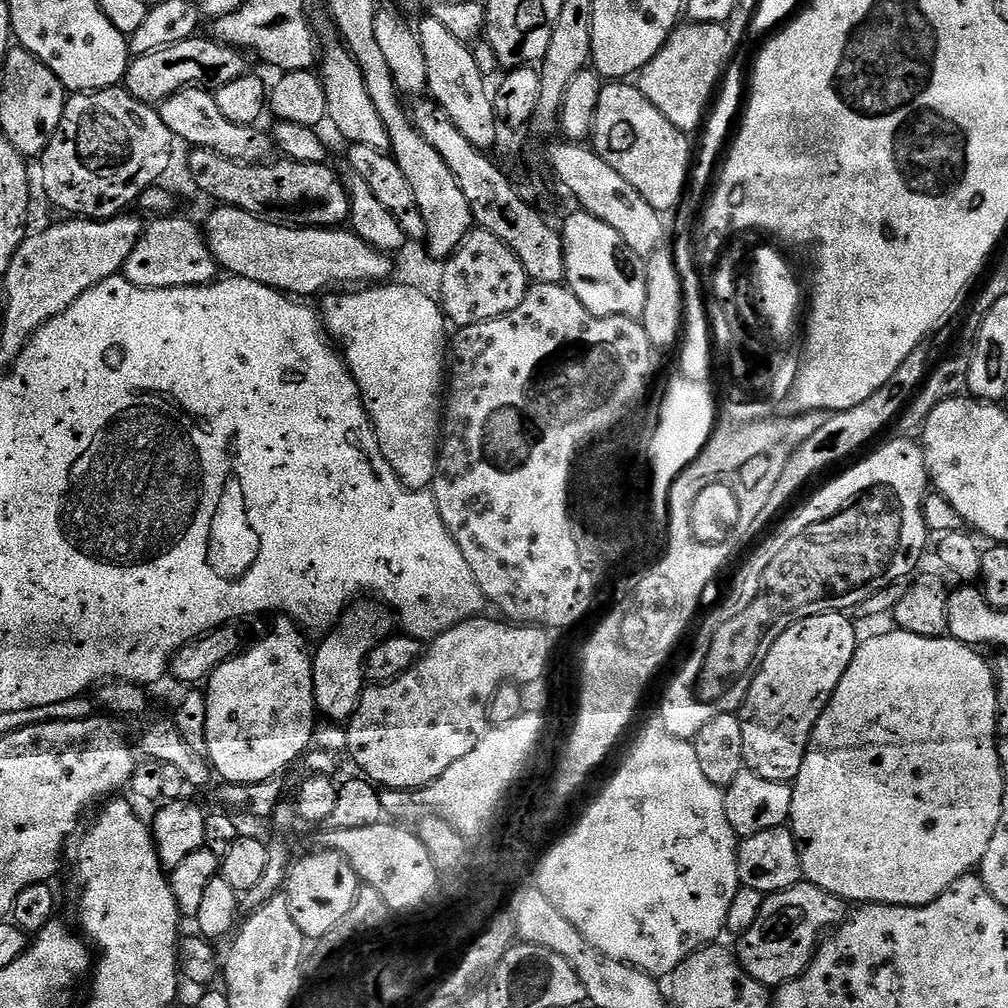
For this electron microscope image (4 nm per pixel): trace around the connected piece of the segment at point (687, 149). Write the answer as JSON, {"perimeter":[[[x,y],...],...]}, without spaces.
{"perimeter":[[[608,82],[601,87],[590,137],[591,147],[622,178],[630,182],[658,213],[667,214],[671,208],[679,209],[686,195],[686,189],[690,184],[690,165],[694,160],[694,148],[688,145],[688,140],[689,137],[678,131],[674,122],[670,122],[666,114],[662,114],[662,110],[654,106],[654,102],[650,102],[640,93],[635,83]]]}

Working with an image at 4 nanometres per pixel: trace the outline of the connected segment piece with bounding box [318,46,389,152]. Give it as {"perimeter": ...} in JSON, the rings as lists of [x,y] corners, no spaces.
{"perimeter":[[[325,47],[318,61],[318,75],[328,107],[327,123],[332,123],[337,134],[348,144],[372,146],[374,150],[388,152],[386,126],[382,126],[382,117],[378,115],[378,110],[370,98],[370,90],[366,90],[366,78],[347,47],[339,47]]]}

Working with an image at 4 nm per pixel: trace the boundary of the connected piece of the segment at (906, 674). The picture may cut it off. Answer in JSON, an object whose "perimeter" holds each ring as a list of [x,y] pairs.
{"perimeter":[[[899,630],[891,631],[892,632],[884,632],[881,636],[872,636],[865,644],[863,641],[863,643],[857,647],[854,658],[846,670],[846,674],[842,674],[842,682],[838,682],[838,690],[834,690],[834,694],[830,698],[826,710],[818,718],[818,722],[814,726],[812,737],[808,743],[808,749],[802,758],[802,770],[798,770],[795,780],[791,781],[792,819],[790,821],[790,827],[792,829],[792,837],[796,839],[796,845],[798,846],[800,871],[803,879],[807,881],[807,883],[818,886],[822,890],[834,894],[839,900],[851,902],[856,906],[863,906],[865,904],[893,904],[894,906],[917,908],[923,904],[934,902],[951,884],[958,882],[958,878],[967,876],[973,870],[979,869],[980,860],[986,854],[986,846],[990,846],[990,838],[994,838],[994,830],[998,830],[998,818],[1002,814],[1002,794],[1006,791],[1006,777],[1004,777],[1000,769],[1000,750],[996,734],[996,677],[992,674],[991,663],[989,663],[987,659],[984,661],[983,658],[976,653],[979,651],[977,651],[973,645],[963,644],[962,642],[949,638],[947,635],[926,638],[918,634],[910,634],[909,632]]]}

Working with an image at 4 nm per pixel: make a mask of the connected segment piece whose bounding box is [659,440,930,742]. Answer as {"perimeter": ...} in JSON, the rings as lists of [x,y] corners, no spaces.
{"perimeter":[[[892,440],[889,444],[881,446],[877,452],[869,454],[865,460],[857,459],[853,468],[845,470],[841,476],[836,476],[821,492],[816,492],[800,509],[797,510],[796,516],[792,516],[776,533],[773,534],[772,540],[768,540],[761,546],[760,552],[756,552],[752,556],[752,561],[745,566],[740,572],[740,580],[736,580],[732,584],[732,589],[728,592],[728,597],[709,614],[704,620],[704,625],[700,628],[700,633],[696,636],[696,645],[692,648],[692,653],[688,656],[688,661],[680,668],[680,673],[672,680],[672,685],[664,692],[664,701],[660,704],[660,724],[659,727],[665,732],[669,732],[678,740],[693,741],[698,734],[698,730],[702,730],[702,726],[706,726],[706,722],[710,722],[713,718],[718,718],[722,714],[731,712],[739,713],[744,706],[744,700],[748,697],[750,686],[756,677],[756,671],[762,666],[762,662],[766,658],[766,654],[770,654],[770,646],[774,646],[774,642],[778,642],[778,638],[790,626],[794,626],[798,621],[805,620],[811,616],[818,614],[826,614],[827,612],[843,612],[847,613],[848,608],[855,609],[863,600],[870,598],[870,594],[878,594],[886,586],[891,584],[899,584],[907,581],[907,576],[915,570],[920,564],[920,559],[924,556],[924,547],[928,544],[930,533],[926,522],[924,521],[924,497],[930,492],[930,477],[928,474],[928,463],[924,457],[924,449],[919,443],[916,444],[912,440]]]}

